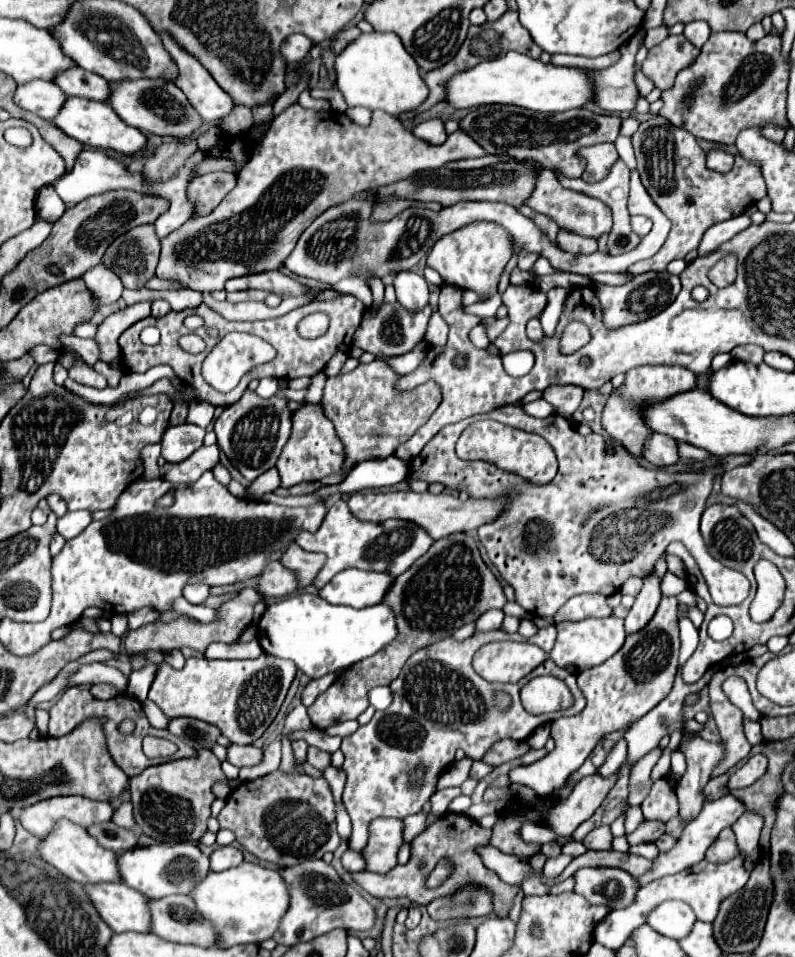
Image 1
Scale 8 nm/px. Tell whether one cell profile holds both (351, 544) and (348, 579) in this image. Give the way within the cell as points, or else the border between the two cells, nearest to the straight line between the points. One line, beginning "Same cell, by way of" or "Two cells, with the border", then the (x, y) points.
Two cells, with the border (320, 589), (324, 588), (335, 577), (335, 574), (349, 568), (384, 572), (395, 577)

